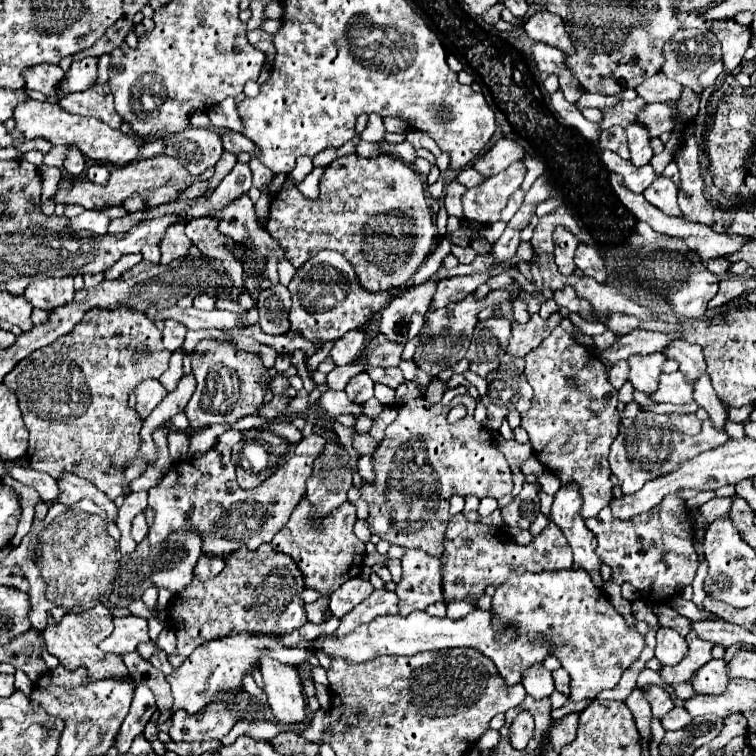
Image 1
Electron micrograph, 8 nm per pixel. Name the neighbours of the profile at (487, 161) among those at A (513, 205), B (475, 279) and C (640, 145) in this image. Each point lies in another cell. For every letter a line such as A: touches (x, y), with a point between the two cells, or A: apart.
A: apart
B: apart
C: apart

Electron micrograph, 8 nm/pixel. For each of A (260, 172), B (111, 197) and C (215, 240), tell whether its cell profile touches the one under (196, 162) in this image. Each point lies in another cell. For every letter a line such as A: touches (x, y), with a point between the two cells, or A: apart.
A: apart
B: touches (181, 164)
C: apart

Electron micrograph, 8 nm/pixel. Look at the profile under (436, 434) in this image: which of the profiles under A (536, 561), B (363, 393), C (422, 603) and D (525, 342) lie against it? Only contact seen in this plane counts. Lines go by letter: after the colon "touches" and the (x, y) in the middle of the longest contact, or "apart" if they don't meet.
A: touches (444, 537)
B: apart
C: touches (425, 551)
D: apart

